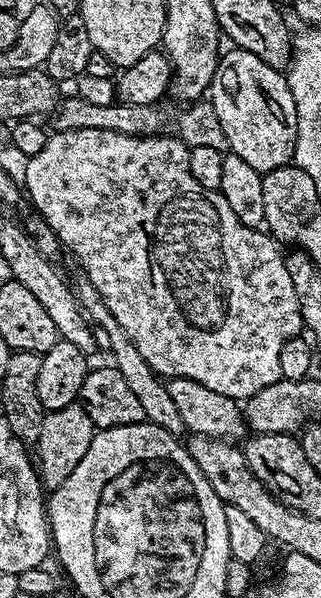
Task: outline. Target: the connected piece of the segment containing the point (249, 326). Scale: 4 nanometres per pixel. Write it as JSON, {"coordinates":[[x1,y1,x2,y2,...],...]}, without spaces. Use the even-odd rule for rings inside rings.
{"coordinates":[[79,129,78,131,53,132,46,147,38,155,23,162,25,175,22,180,26,197,32,200,35,212,51,227,65,250,69,249,80,260,83,276,97,288,100,299,105,301,111,315,122,325,146,363,161,378,181,377,194,379,218,395,237,399,247,399,262,391,270,383,281,380,280,360,282,347,290,339,305,332,302,311,298,307,298,295,294,295,294,283,290,280,290,271,286,271,284,253,277,242,267,232,251,229,238,223,238,215,230,211,230,203,215,189,202,187,194,175,190,175,188,146,175,135,145,137,130,133,120,133,117,129]]}

